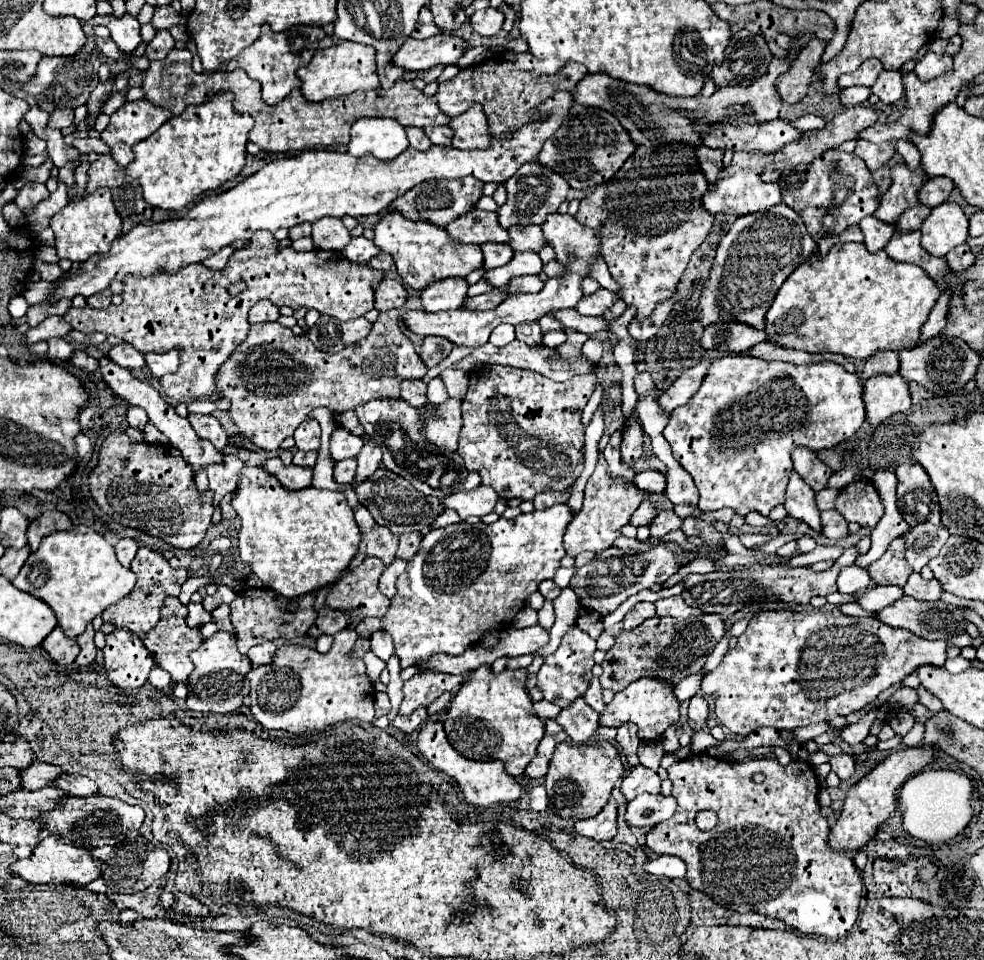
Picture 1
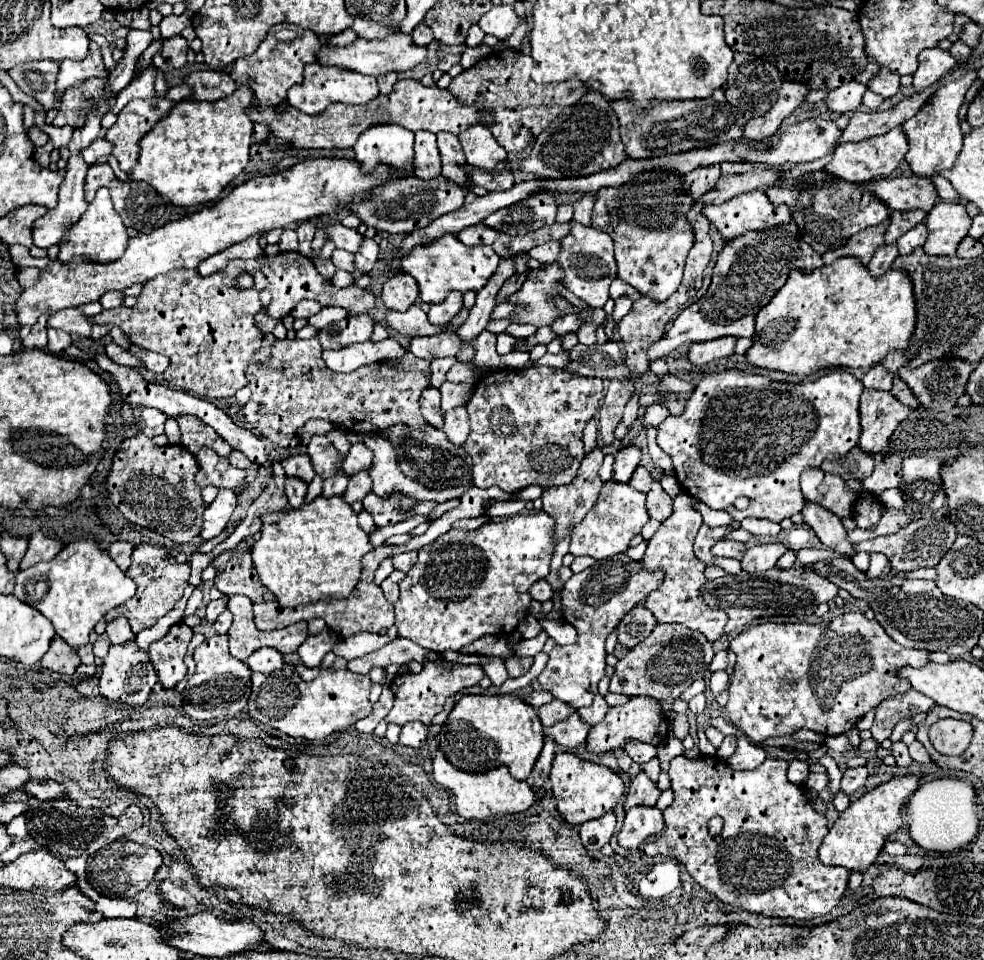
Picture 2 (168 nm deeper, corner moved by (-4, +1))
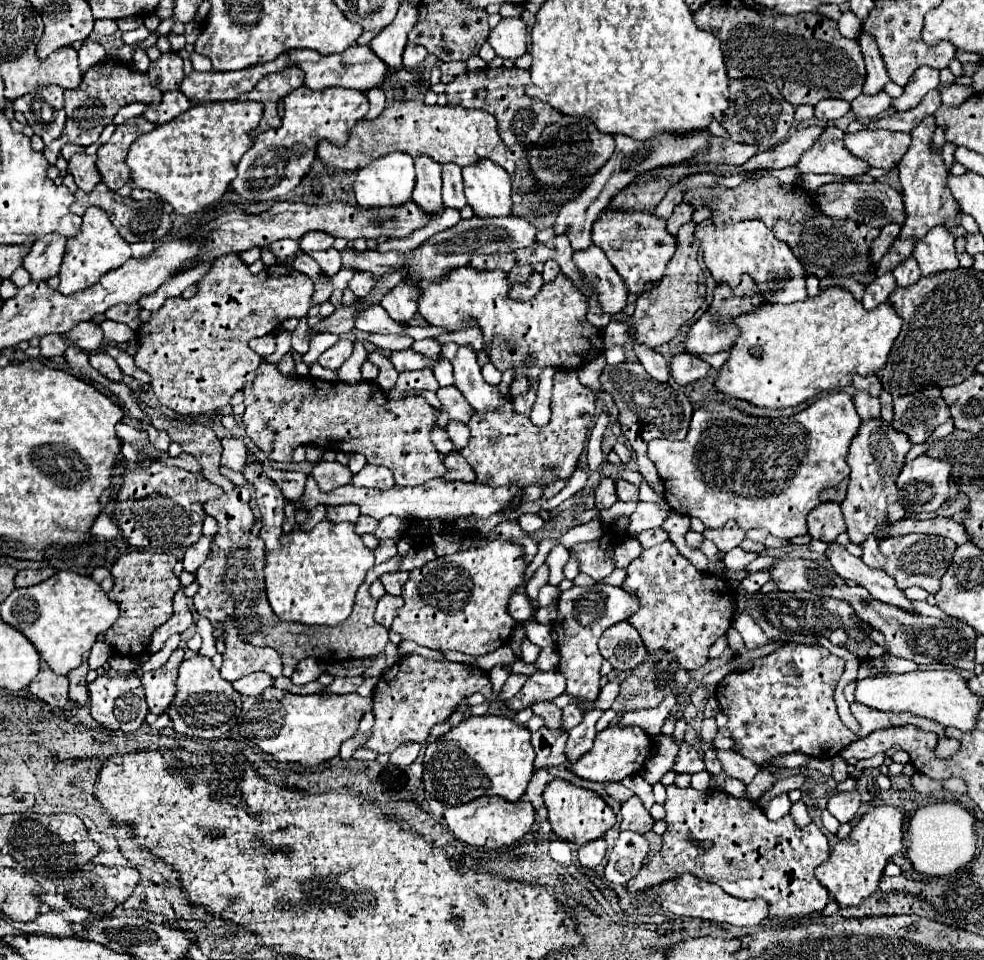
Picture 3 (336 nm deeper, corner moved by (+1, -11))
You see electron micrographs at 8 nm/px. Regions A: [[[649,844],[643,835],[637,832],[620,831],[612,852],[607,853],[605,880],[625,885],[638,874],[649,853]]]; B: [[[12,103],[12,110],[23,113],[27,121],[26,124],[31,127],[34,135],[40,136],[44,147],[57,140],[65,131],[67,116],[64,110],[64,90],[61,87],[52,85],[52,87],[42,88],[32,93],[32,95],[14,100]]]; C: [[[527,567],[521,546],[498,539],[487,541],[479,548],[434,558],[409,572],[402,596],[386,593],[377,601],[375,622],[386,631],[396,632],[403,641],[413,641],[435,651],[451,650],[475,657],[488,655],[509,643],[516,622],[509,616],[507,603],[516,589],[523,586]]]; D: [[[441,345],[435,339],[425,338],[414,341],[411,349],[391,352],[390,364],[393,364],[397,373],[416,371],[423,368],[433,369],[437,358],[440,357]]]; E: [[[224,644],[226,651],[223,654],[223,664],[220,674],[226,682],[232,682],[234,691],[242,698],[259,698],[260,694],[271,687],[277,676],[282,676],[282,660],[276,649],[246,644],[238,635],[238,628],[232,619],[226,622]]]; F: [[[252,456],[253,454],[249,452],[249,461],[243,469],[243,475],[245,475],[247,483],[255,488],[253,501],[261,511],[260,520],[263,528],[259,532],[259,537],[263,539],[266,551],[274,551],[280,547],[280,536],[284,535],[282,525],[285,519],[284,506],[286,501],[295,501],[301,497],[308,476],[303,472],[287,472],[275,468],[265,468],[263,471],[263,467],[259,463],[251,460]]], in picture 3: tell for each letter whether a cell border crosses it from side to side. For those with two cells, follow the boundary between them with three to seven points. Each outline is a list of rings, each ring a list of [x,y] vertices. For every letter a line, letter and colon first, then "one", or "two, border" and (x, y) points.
A: one
B: one
C: two, border (402, 596), (403, 603), (389, 627), (390, 630)
D: two, border (411, 349), (424, 358), (436, 359)
E: two, border (273, 679), (260, 670), (252, 671), (232, 682)
F: two, border (264, 471), (277, 486), (286, 500)

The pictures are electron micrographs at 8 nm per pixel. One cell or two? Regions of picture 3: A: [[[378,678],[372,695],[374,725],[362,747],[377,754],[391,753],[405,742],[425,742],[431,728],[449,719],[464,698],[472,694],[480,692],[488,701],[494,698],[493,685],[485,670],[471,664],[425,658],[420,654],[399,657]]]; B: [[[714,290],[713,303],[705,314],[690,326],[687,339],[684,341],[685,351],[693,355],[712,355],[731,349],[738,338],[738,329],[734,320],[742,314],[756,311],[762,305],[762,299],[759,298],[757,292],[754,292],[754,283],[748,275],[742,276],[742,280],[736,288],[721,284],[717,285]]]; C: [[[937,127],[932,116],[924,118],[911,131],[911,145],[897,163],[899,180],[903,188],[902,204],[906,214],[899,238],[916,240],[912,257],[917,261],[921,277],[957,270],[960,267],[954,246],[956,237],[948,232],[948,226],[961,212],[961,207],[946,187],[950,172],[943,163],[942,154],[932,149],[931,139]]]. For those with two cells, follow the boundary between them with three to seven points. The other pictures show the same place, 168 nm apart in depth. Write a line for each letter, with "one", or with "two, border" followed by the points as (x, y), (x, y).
A: one
B: one
C: two, border (947, 226), (935, 226), (923, 238), (916, 241)

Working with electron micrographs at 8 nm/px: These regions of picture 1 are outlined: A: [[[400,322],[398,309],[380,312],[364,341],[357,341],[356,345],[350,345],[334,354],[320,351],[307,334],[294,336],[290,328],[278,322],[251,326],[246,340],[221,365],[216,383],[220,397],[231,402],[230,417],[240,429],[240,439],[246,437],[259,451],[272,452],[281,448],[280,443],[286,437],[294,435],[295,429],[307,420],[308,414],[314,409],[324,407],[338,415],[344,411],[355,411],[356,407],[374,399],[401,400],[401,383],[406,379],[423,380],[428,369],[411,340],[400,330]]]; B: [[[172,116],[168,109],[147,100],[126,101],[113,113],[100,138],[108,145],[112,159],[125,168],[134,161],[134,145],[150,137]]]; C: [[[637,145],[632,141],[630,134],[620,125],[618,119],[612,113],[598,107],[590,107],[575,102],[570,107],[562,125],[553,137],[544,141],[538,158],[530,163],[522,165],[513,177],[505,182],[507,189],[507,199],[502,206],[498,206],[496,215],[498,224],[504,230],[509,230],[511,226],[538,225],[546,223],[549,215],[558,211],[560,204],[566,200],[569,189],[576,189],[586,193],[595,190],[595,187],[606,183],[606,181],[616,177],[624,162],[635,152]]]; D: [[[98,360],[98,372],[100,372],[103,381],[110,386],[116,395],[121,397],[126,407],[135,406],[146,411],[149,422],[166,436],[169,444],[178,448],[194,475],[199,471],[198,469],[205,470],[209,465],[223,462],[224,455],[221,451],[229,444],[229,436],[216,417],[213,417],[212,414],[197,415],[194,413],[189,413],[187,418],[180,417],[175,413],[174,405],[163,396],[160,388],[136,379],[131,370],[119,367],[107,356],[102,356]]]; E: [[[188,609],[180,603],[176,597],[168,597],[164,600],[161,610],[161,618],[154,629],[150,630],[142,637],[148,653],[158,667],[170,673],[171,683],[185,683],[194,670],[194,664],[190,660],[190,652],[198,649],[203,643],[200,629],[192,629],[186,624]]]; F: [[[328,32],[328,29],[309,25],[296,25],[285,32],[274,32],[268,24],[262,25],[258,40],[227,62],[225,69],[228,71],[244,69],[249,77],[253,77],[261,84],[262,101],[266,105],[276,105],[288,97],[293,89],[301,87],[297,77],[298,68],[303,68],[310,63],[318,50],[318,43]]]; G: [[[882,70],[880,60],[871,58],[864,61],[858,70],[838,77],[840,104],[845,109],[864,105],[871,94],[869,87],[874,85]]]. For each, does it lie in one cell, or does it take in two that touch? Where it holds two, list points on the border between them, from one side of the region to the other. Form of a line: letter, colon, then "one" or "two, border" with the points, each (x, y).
A: one
B: one
C: two, border (534, 160), (557, 172), (570, 188)
D: two, border (187, 417), (189, 425), (220, 452)
E: one
F: one
G: two, border (868, 87), (853, 85), (839, 90)

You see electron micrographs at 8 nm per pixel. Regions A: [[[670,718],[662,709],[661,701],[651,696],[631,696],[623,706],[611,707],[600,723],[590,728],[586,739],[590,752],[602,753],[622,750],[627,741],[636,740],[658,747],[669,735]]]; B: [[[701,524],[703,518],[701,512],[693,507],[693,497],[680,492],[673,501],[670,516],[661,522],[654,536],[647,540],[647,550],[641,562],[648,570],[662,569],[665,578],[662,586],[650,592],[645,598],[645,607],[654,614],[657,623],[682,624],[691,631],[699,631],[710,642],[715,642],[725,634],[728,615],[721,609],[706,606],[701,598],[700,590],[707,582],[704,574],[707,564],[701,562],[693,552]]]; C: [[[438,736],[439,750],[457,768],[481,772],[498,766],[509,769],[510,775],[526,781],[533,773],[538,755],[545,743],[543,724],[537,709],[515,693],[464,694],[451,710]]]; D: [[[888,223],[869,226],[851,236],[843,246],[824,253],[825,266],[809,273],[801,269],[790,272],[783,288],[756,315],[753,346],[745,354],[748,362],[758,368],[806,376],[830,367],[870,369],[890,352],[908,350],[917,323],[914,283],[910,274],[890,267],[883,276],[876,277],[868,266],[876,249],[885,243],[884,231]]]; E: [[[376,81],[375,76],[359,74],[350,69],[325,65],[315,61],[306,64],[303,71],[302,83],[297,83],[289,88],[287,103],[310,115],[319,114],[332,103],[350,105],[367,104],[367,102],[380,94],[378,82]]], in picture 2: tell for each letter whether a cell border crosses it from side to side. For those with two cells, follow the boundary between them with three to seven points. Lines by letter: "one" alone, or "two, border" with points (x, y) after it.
A: one
B: one
C: one
D: two, border (825, 265), (843, 255), (852, 255), (867, 265)
E: one

